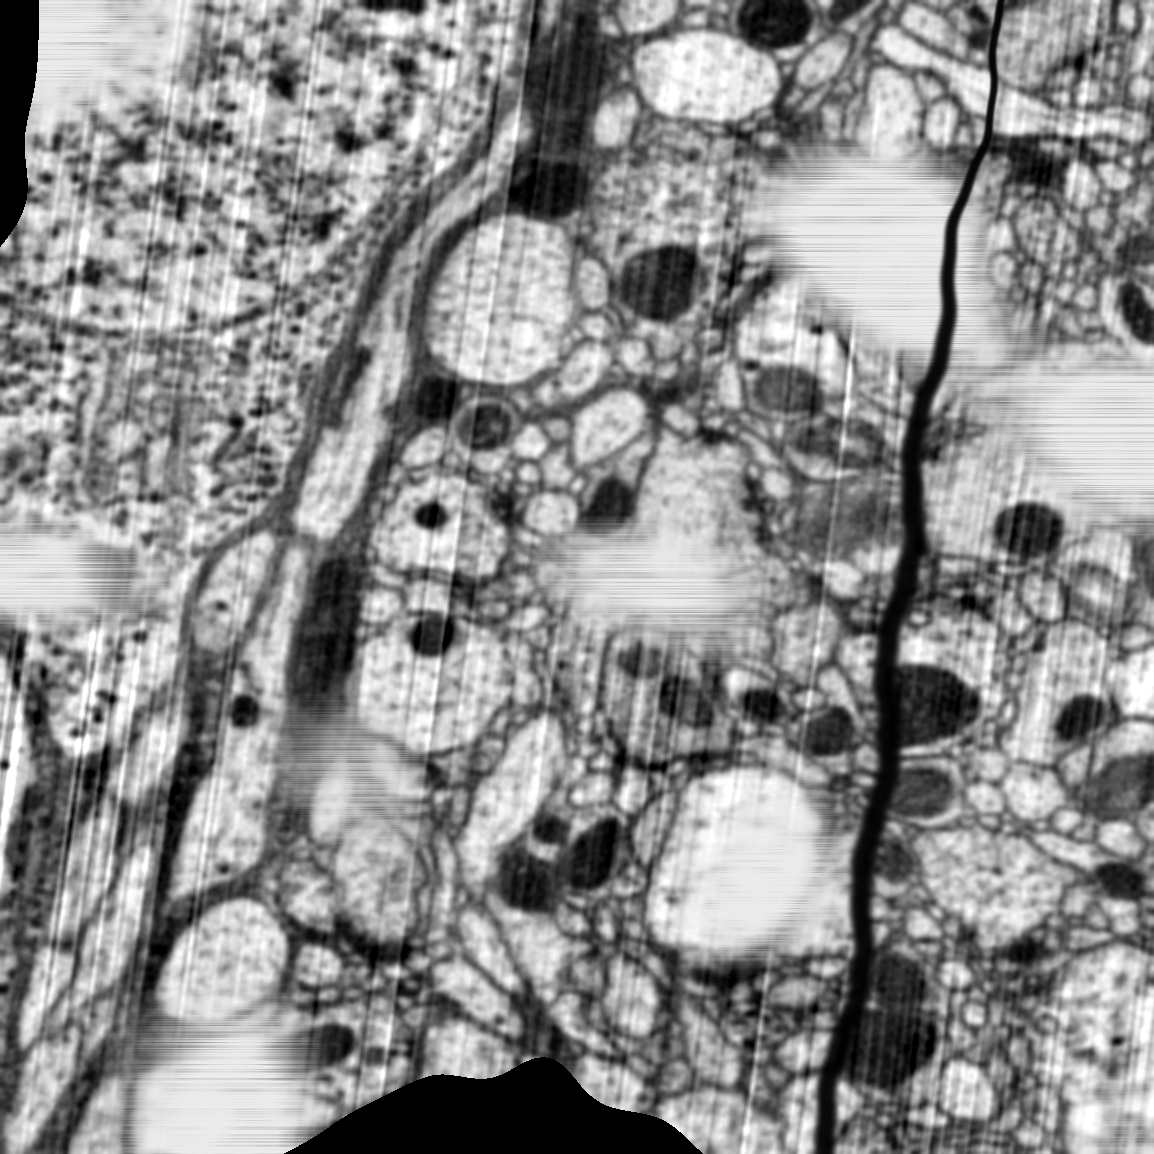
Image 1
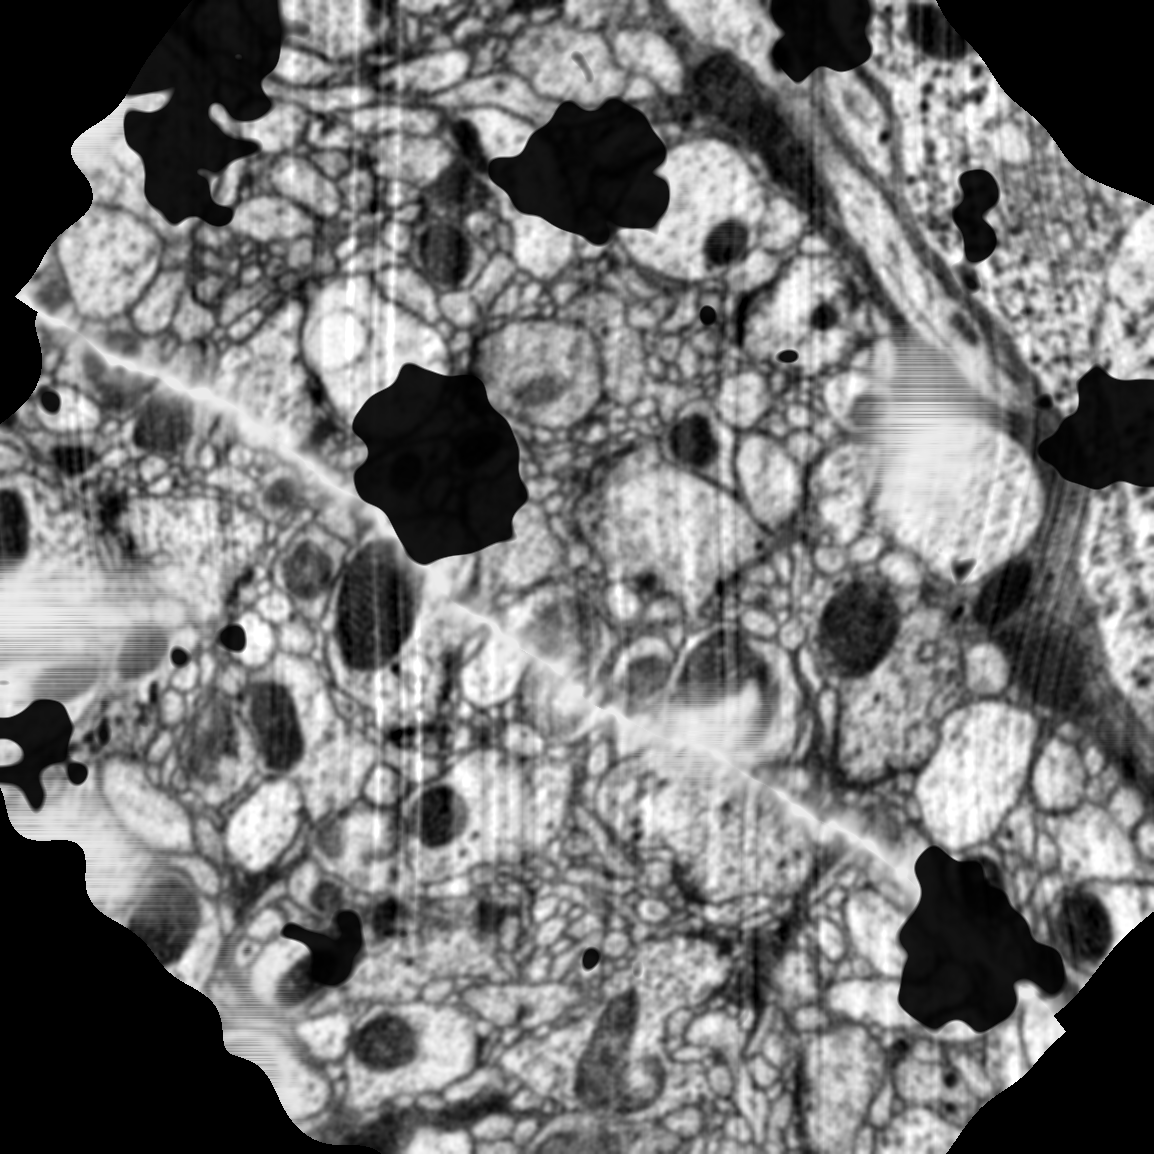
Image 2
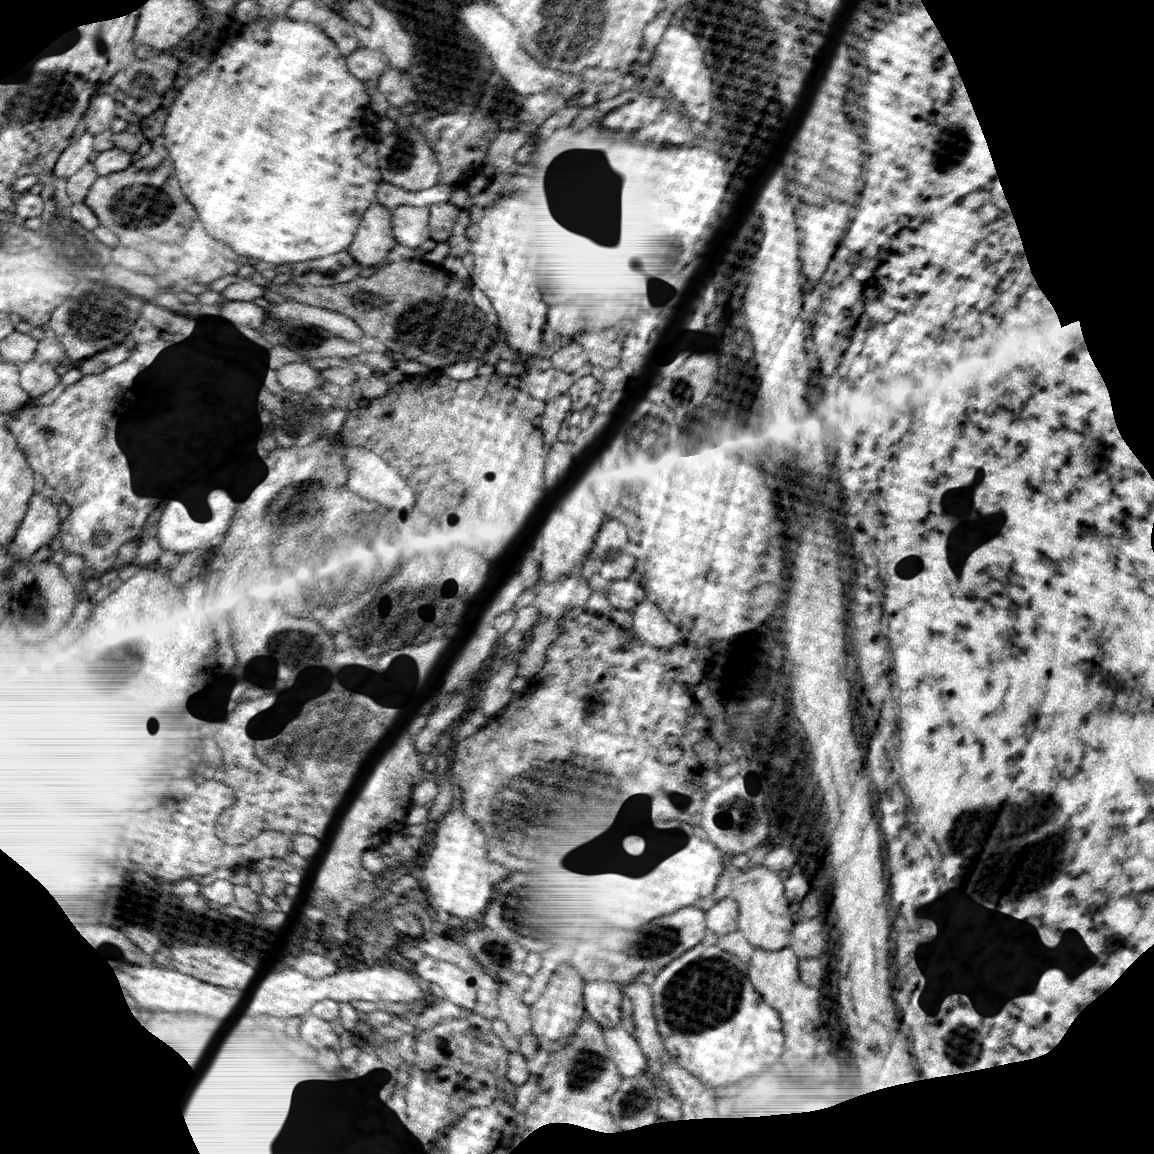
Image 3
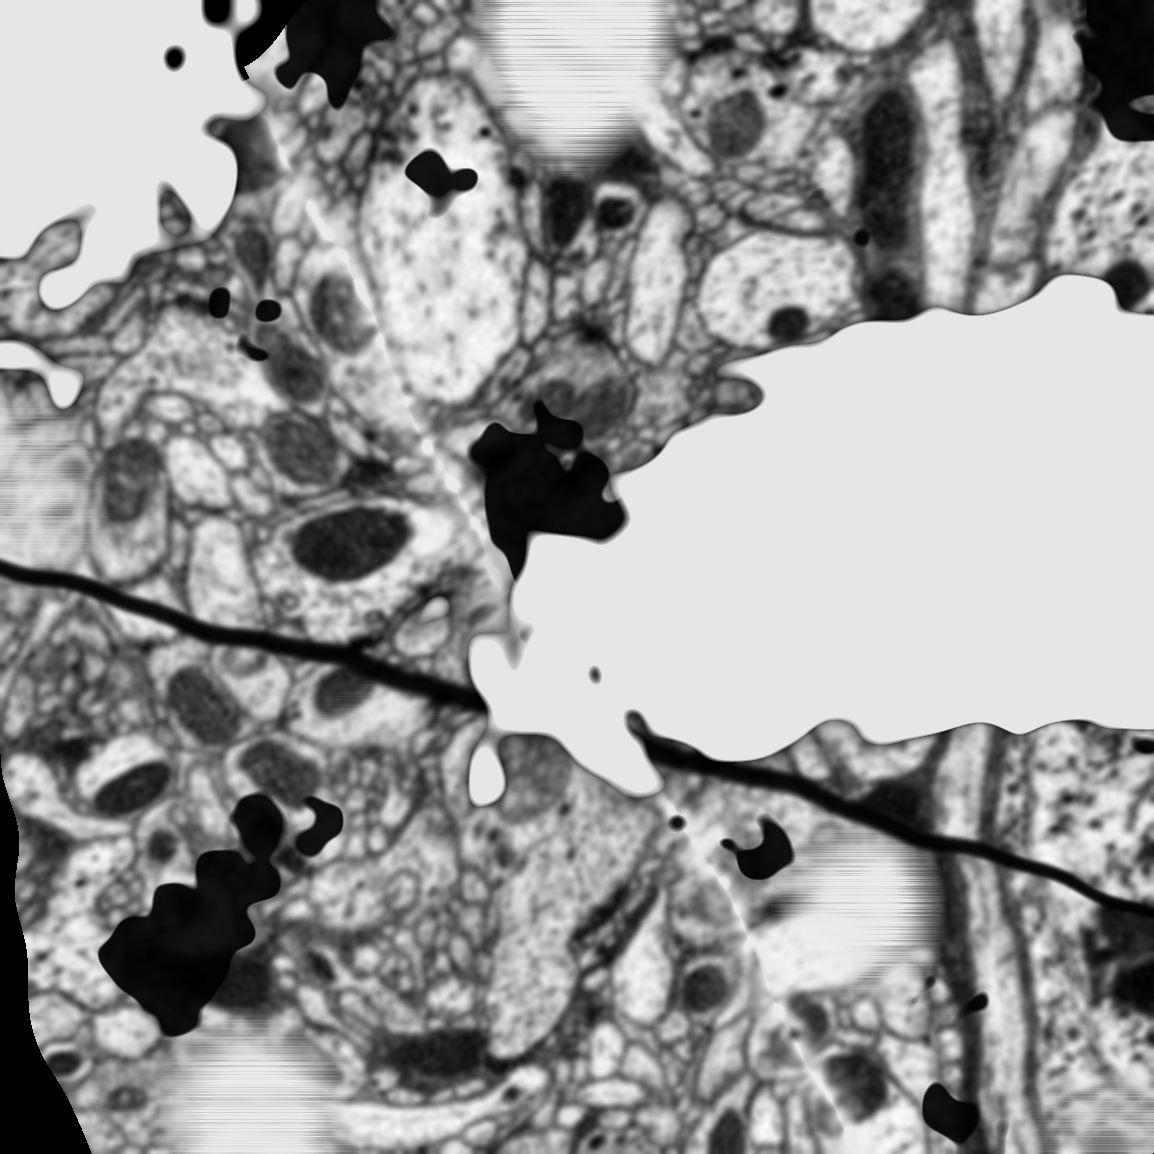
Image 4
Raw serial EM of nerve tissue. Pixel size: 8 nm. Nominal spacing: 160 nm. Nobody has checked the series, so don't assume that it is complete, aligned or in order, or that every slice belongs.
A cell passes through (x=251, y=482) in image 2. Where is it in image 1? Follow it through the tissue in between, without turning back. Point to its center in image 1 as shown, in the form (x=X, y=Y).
(x=919, y=925)

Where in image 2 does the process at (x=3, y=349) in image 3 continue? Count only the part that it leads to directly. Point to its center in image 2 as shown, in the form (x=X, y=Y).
(x=276, y=606)

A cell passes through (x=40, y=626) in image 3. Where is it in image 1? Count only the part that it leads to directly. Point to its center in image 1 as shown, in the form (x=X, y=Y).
(x=1041, y=592)

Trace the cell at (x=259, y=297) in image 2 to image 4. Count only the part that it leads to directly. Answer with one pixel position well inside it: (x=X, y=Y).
(x=339, y=123)

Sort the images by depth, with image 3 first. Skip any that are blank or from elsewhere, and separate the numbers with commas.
3, 4, 1, 2

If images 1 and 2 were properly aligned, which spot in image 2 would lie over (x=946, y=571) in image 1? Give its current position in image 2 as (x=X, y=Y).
(x=453, y=741)

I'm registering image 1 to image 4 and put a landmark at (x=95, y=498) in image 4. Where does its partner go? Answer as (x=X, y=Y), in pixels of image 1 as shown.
(x=1152, y=793)

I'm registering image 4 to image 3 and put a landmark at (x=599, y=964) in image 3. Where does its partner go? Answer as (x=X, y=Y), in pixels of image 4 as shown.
(x=751, y=1057)

